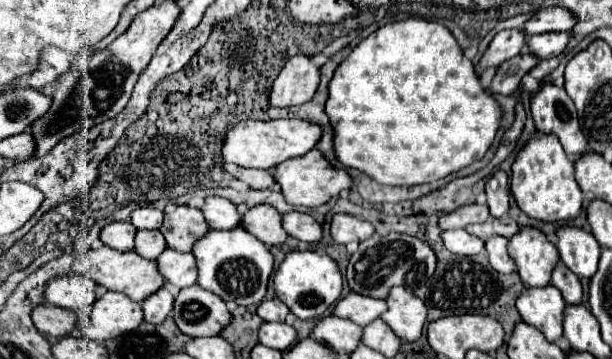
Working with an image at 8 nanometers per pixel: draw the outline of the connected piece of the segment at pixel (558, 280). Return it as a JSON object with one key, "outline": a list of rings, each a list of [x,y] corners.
{"outline":[[[562,261],[552,271],[552,285],[560,289],[566,303],[580,303],[582,301],[580,279]]]}

